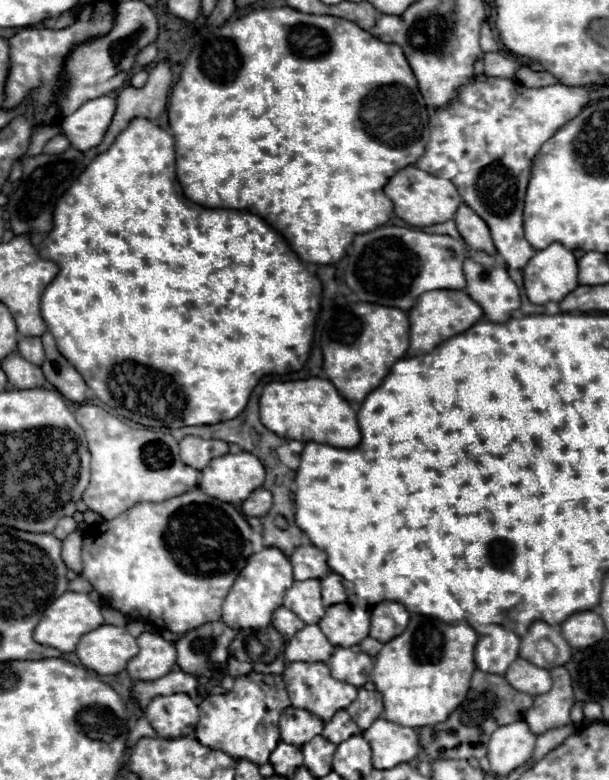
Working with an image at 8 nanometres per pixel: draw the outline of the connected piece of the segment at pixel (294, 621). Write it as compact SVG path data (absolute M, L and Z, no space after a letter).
M284 606L274 612L272 624L274 624L274 628L276 628L282 636L288 636L288 638L292 638L300 628L306 626L294 612L290 612L290 610L284 608Z

